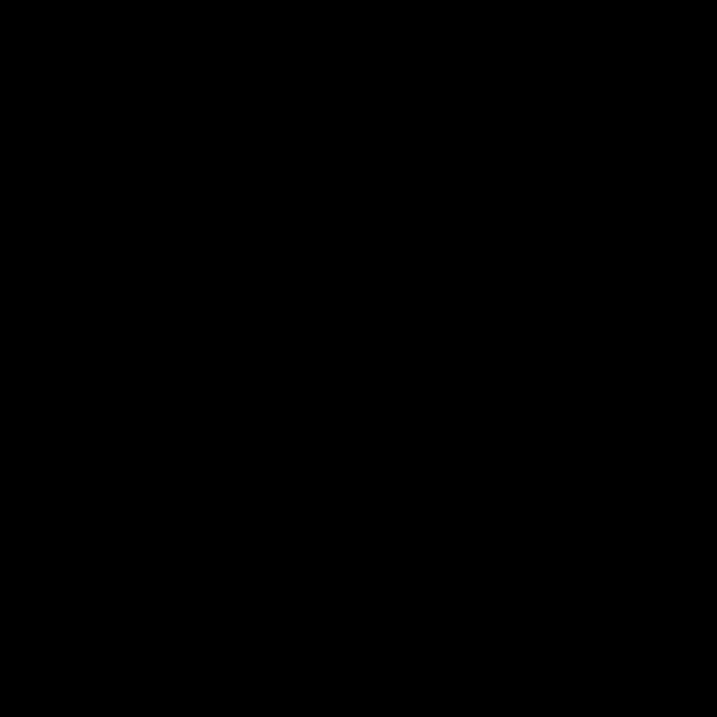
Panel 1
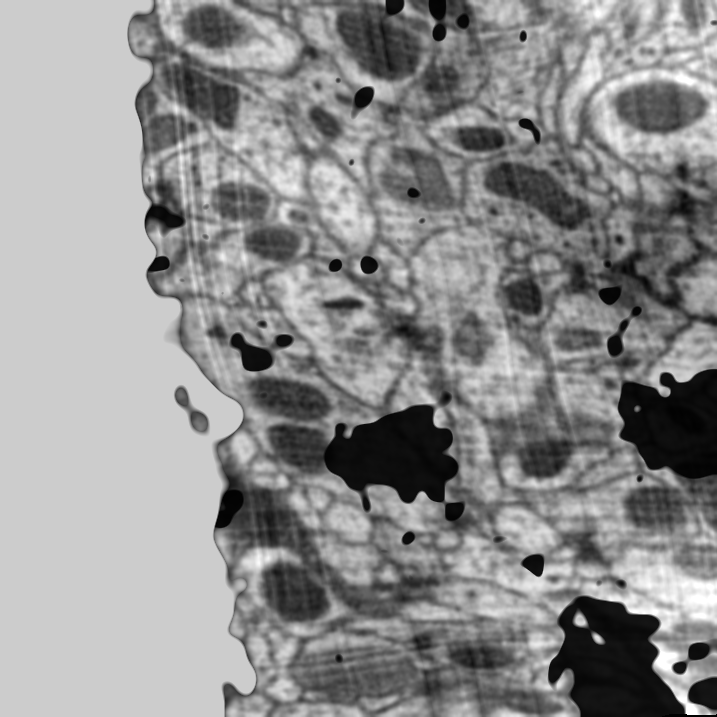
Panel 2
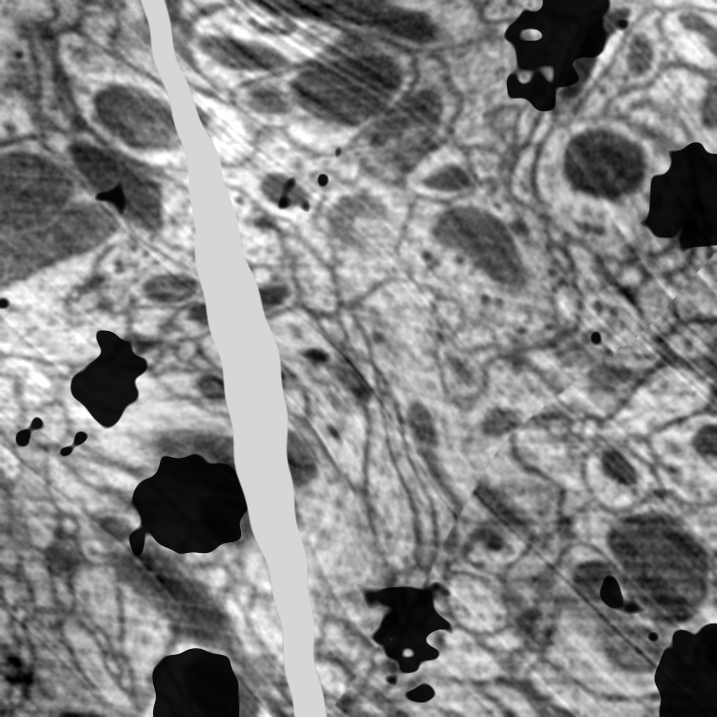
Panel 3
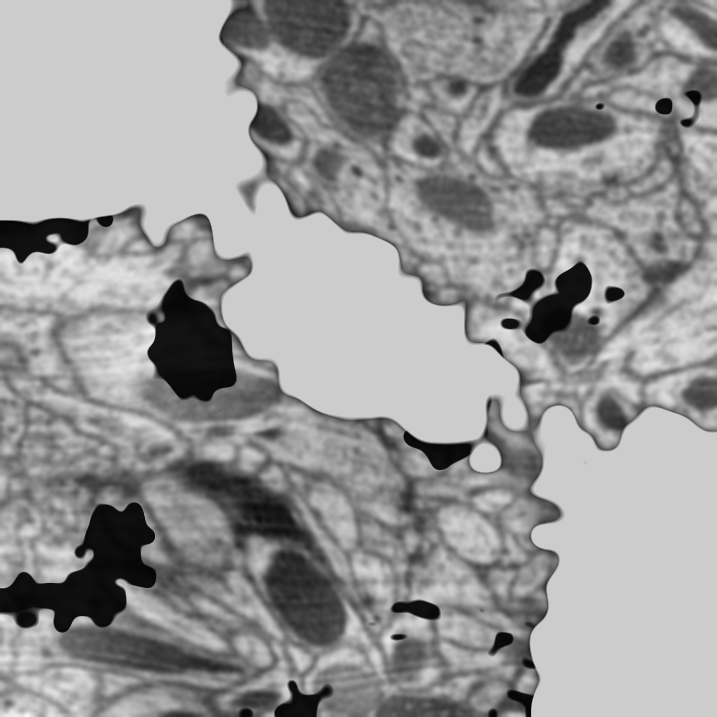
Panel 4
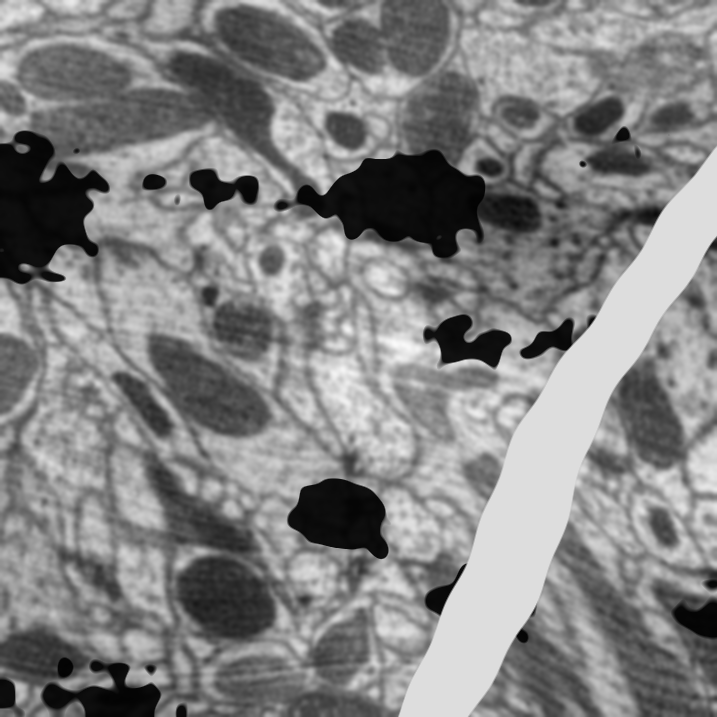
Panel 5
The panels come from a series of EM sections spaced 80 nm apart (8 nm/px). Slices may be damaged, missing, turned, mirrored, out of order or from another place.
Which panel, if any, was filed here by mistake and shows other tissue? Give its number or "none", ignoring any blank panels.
none

